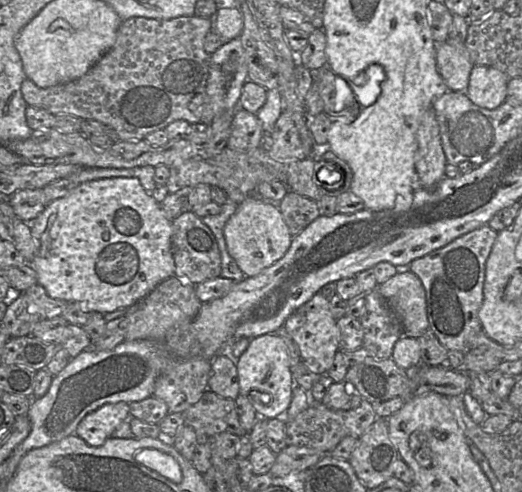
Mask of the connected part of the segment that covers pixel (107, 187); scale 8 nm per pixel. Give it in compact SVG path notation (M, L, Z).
M117 177L92 180L79 184L68 195L49 203L35 219L31 229L33 260L29 264L37 274L37 284L44 287L47 294L58 300L79 303L91 312L105 314L119 309L128 309L147 296L157 285L174 276L175 261L172 254L172 220L169 219L152 194L145 191L137 178Z

